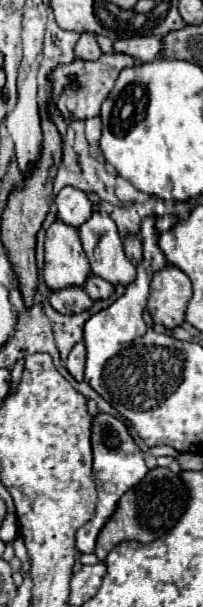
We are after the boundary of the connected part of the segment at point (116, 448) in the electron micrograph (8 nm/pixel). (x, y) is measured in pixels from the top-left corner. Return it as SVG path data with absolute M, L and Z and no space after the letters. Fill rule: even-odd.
M100 413L98 417L92 419L92 451L94 451L94 481L96 481L96 489L98 489L98 505L96 505L94 519L90 519L86 525L82 525L76 531L76 549L80 553L94 551L98 531L102 531L102 527L106 525L106 519L110 519L110 515L114 515L114 511L118 507L118 499L130 487L138 485L148 473L144 455L132 441L126 425L112 415Z

